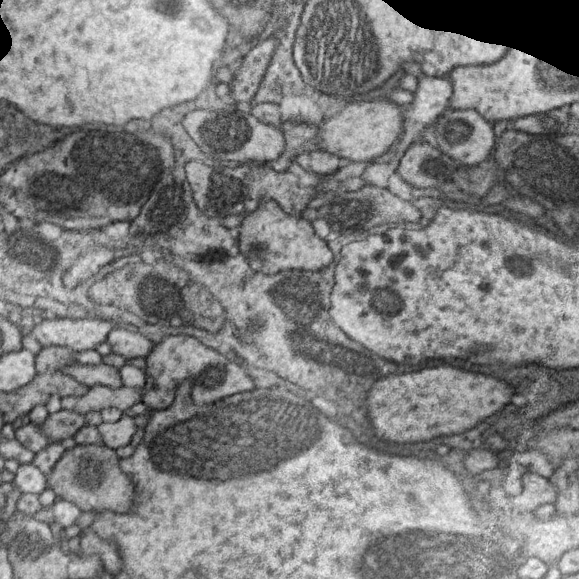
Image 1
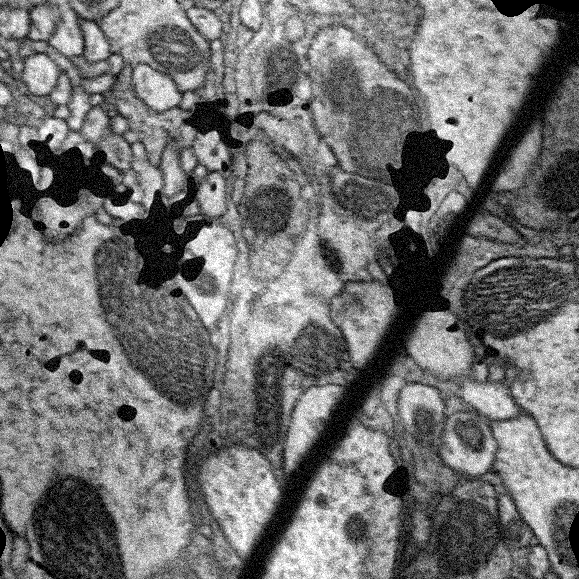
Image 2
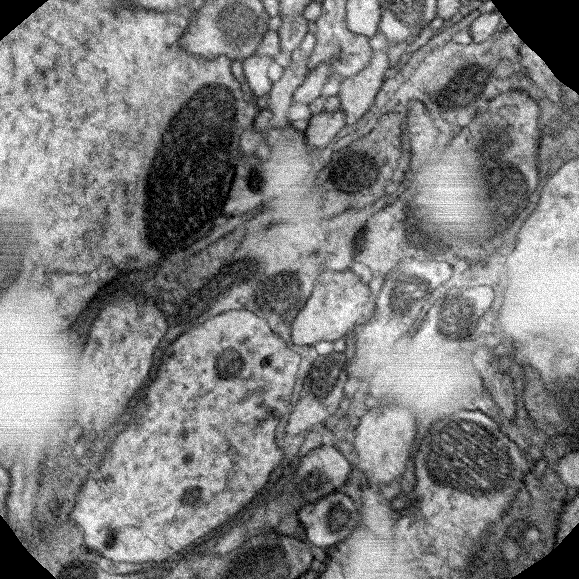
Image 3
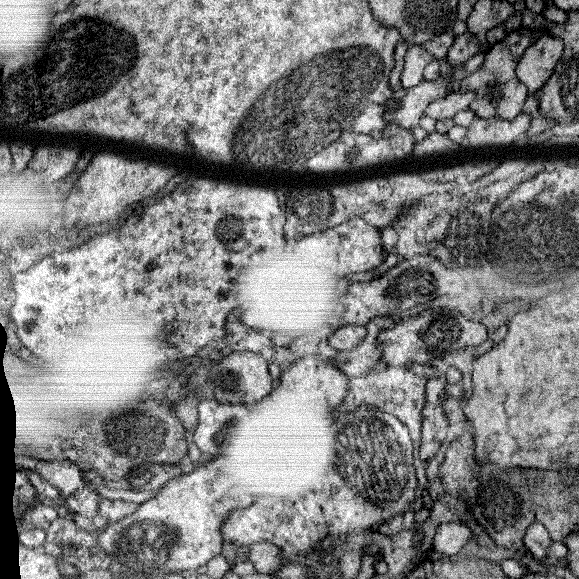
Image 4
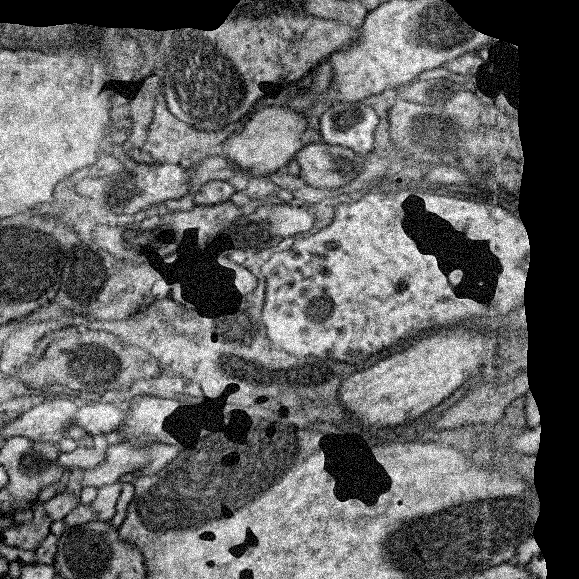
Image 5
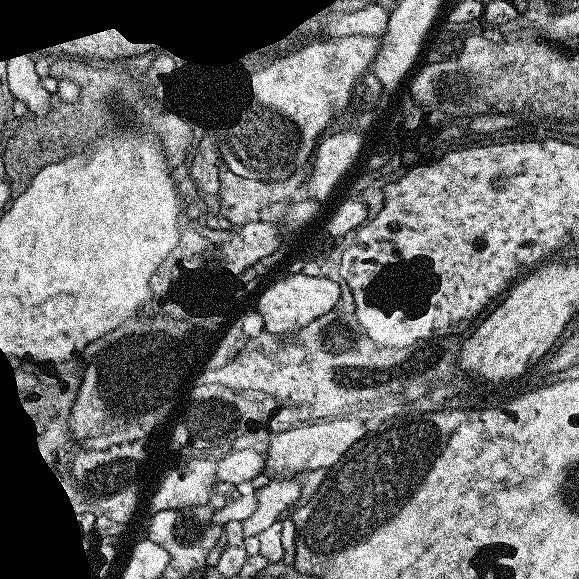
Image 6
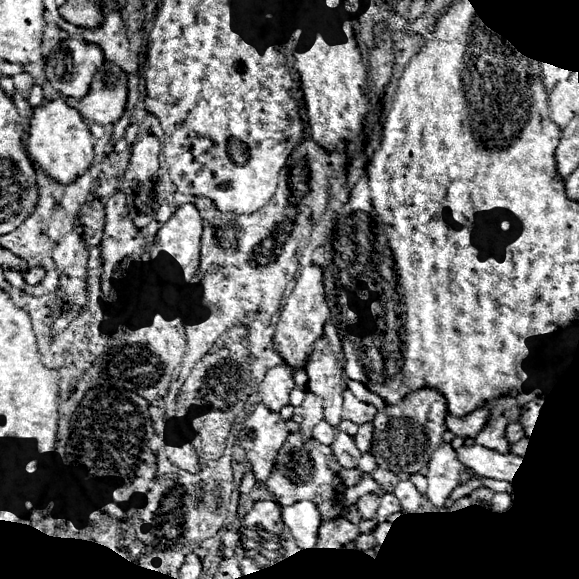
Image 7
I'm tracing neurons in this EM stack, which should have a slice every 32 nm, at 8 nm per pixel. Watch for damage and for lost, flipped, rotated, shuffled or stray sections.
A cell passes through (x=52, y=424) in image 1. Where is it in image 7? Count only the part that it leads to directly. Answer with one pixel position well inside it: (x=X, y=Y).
(x=343, y=447)

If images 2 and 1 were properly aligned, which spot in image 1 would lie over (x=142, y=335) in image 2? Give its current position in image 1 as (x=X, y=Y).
(x=246, y=450)

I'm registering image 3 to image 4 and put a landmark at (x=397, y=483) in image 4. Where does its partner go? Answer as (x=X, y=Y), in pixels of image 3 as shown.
(x=500, y=459)

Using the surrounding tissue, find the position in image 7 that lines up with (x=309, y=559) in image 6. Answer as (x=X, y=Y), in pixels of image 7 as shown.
(x=392, y=390)

